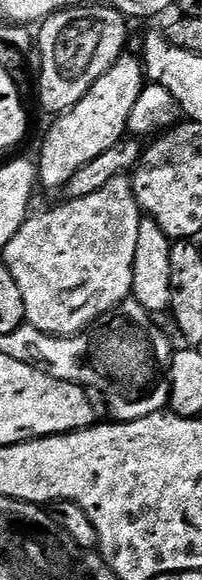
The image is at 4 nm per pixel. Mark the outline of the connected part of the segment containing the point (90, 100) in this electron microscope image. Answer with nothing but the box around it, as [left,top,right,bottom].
[39,58,147,189]

